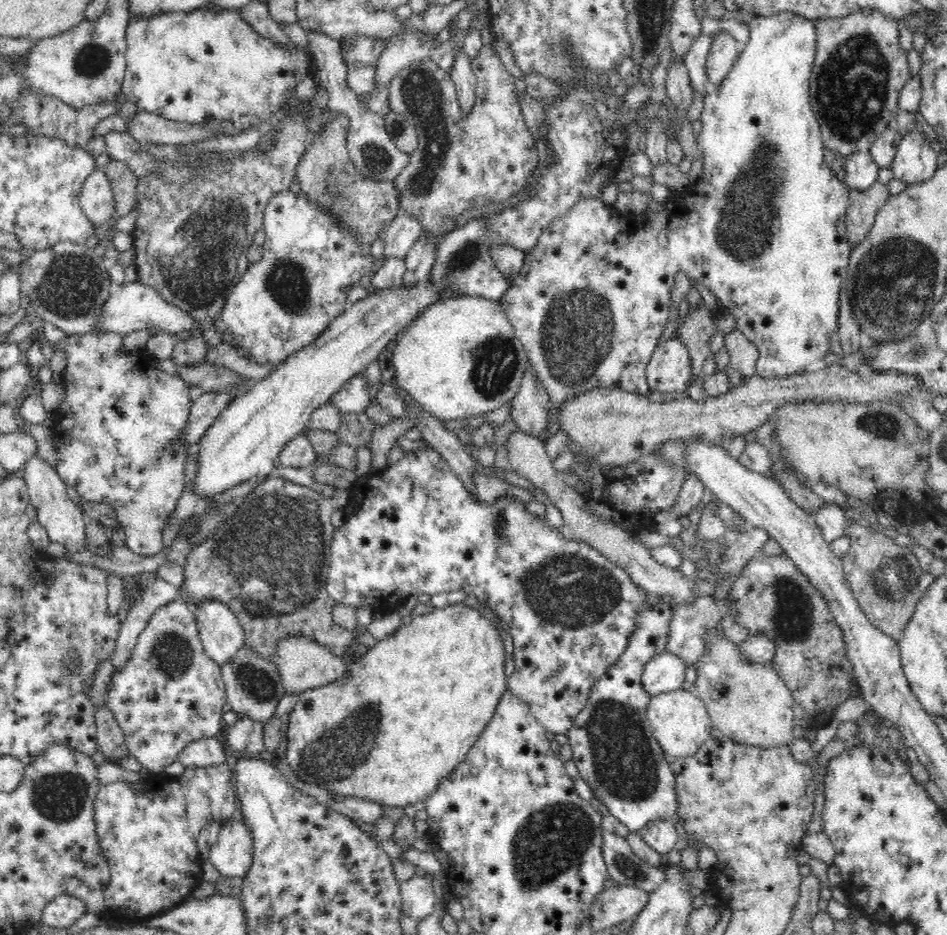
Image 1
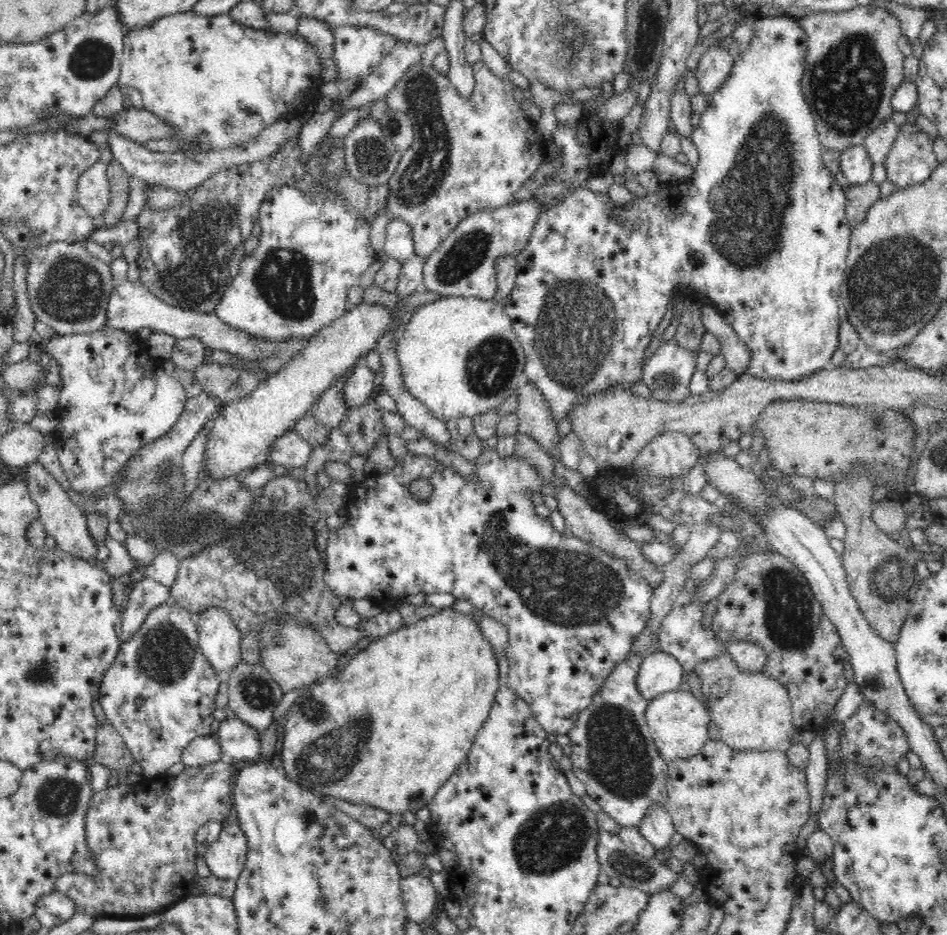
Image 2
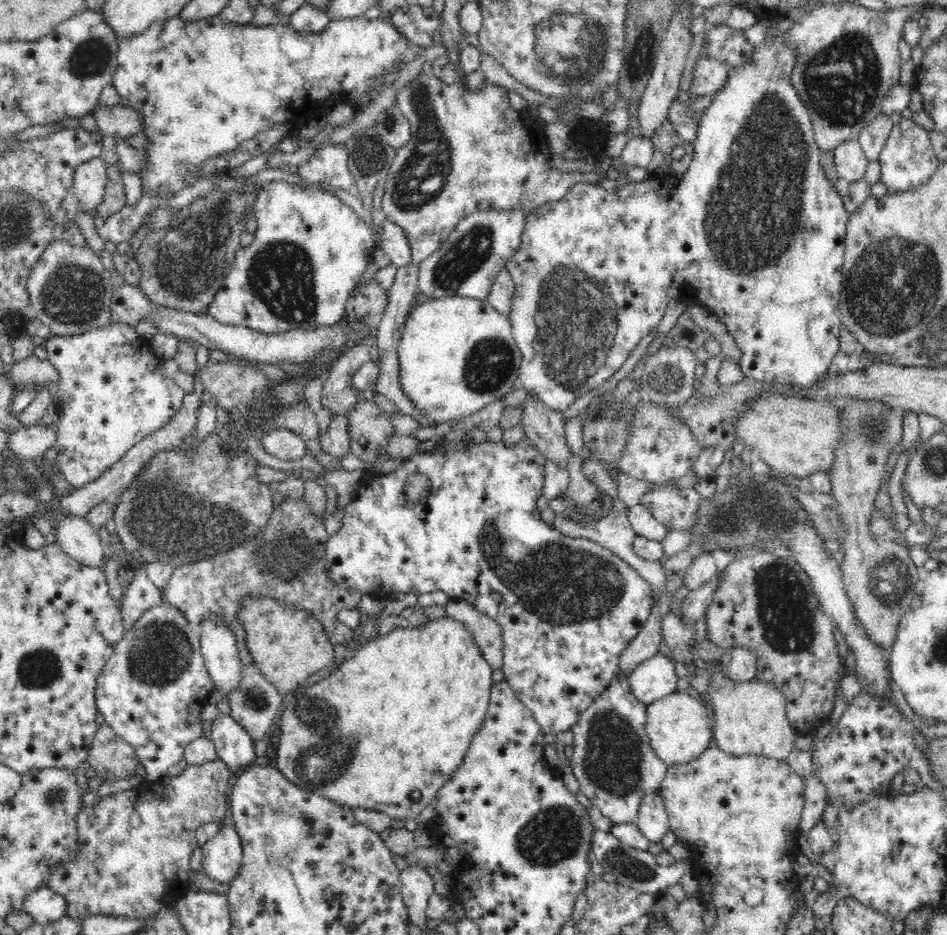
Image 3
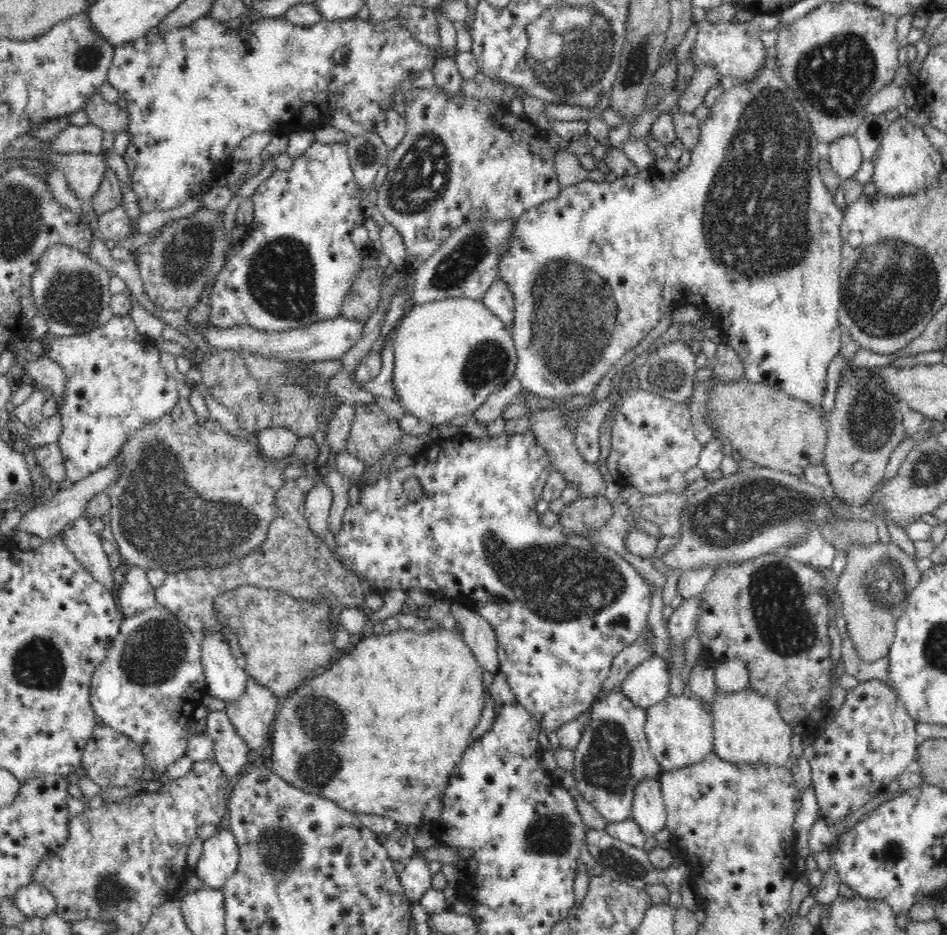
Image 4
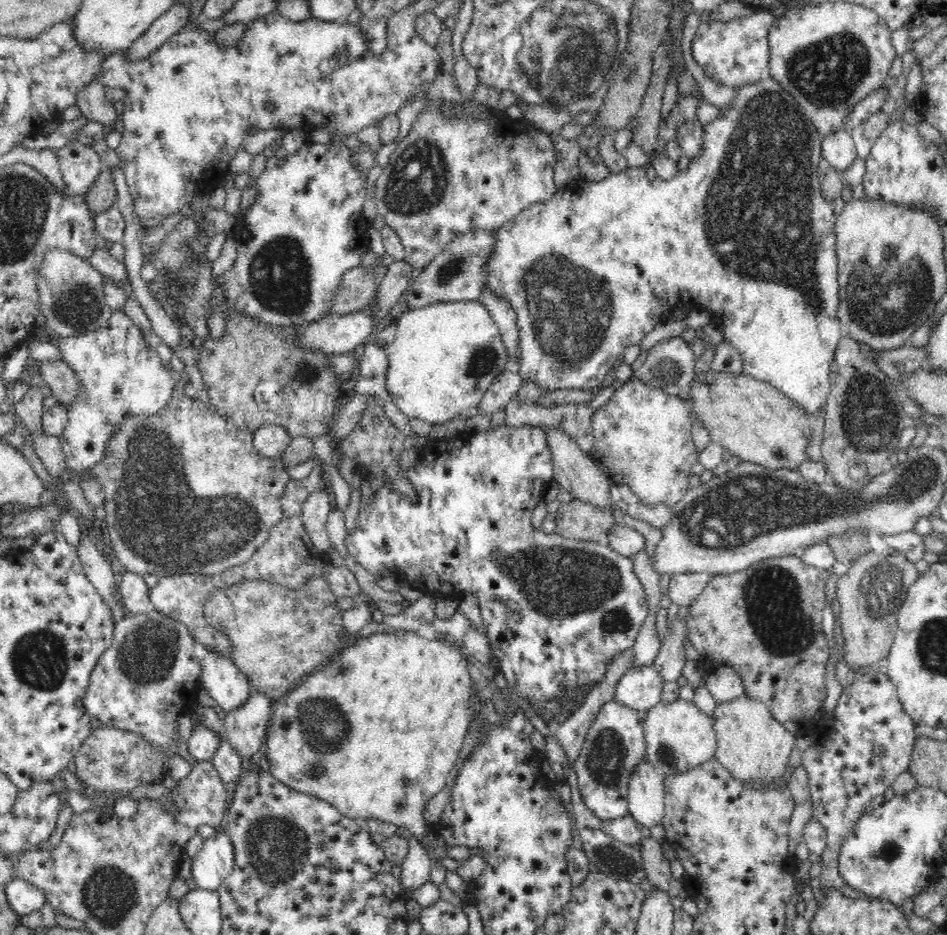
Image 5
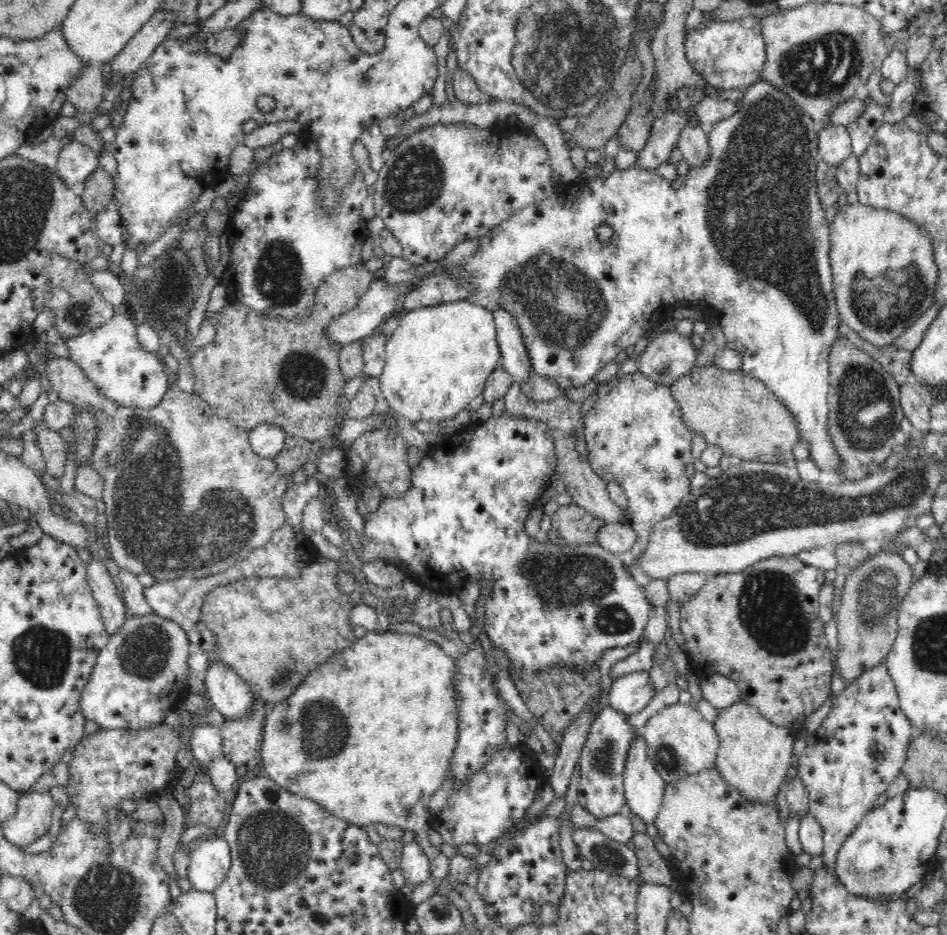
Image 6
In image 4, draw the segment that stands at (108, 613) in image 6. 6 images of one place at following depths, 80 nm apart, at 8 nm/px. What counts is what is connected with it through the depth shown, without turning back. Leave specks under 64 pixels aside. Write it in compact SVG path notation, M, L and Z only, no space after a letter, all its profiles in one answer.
M84 516L76 519L71 525L71 529L65 529L61 534L65 546L91 573L96 582L103 584L106 590L112 592L117 585L112 577L108 555L102 549L99 534L92 530Z

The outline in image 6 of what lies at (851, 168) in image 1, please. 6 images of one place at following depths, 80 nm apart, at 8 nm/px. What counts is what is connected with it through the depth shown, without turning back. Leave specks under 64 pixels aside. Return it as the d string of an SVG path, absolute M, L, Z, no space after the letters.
M828 124L817 135L817 145L821 160L838 166L853 153L851 136L846 127Z

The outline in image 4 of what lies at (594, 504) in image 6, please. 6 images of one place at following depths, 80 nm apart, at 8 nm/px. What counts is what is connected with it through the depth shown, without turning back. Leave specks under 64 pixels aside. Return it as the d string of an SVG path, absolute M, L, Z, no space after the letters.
M550 410L539 411L538 413L530 413L532 415L532 426L530 431L534 433L534 437L538 439L540 446L546 450L550 457L551 468L562 473L566 482L573 484L580 492L580 496L584 498L596 498L603 496L605 481L604 476L600 474L596 464L586 461L582 457L575 443L574 435L572 435L567 425L562 426L562 418L560 418L562 410L551 412Z

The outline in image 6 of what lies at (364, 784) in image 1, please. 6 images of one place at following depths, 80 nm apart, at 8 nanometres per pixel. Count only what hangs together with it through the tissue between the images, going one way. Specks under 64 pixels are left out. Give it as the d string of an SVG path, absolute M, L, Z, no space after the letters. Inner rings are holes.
M367 631L367 633L357 638L348 648L344 648L342 652L336 653L330 660L319 665L308 677L305 678L304 684L292 691L292 695L288 696L284 701L279 701L269 707L269 711L264 723L264 734L262 734L262 744L260 752L262 753L262 764L266 774L280 788L284 788L288 792L296 796L302 796L313 800L314 803L320 805L322 809L328 811L330 815L348 821L350 824L364 827L368 829L374 824L388 824L390 826L400 827L404 830L412 830L415 832L416 842L423 848L427 857L431 862L431 878L443 879L450 870L450 859L440 851L440 848L432 845L428 841L428 824L431 820L429 815L429 805L432 795L442 787L447 776L449 764L458 744L458 707L456 707L456 666L454 659L442 651L441 646L432 641L428 641L424 637L410 634L408 632L388 632L376 633ZM314 706L328 706L330 710L336 710L336 714L320 710L320 712L312 712ZM318 734L326 734L332 736L332 742L328 746L322 748L310 748L314 742L310 742L310 738L314 740L314 736Z

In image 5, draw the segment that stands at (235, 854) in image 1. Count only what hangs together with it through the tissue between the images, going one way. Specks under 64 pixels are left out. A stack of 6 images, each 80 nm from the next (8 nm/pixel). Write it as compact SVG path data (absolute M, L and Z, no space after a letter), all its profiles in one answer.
M216 832L203 839L203 845L191 859L191 877L199 889L217 890L233 871L235 852L227 832Z

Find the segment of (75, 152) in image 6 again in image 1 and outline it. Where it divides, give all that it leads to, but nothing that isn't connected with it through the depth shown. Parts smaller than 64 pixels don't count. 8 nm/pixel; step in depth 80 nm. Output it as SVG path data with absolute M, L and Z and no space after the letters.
M95 167L84 179L82 192L79 194L79 205L95 227L112 220L116 201L105 167Z

